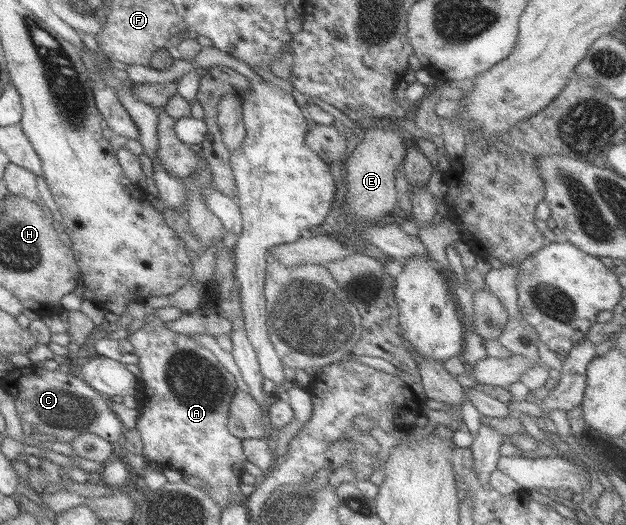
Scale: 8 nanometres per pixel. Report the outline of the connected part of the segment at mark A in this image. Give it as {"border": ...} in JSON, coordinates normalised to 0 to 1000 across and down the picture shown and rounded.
{"border":[[[235,590],[233,594],[235,606],[227,623],[217,623],[214,632],[204,634],[203,646],[209,659],[214,663],[214,672],[219,676],[217,697],[222,703],[222,718],[220,733],[217,735],[217,749],[214,750],[214,758],[217,762],[217,779],[220,779],[220,792],[216,802],[216,819],[222,825],[225,844],[227,844],[227,865],[228,872],[235,880],[244,880],[251,890],[256,891],[273,891],[276,895],[283,895],[292,910],[316,910],[327,918],[327,926],[318,930],[327,945],[334,952],[340,952],[347,964],[356,966],[363,964],[363,960],[372,960],[372,956],[382,956],[382,960],[390,960],[393,956],[393,949],[383,939],[383,907],[388,903],[390,895],[387,891],[387,884],[393,876],[385,857],[385,840],[382,834],[375,834],[361,813],[361,796],[364,790],[364,770],[367,768],[371,750],[379,743],[375,730],[372,726],[372,718],[367,710],[364,710],[343,684],[337,669],[332,669],[326,661],[321,661],[313,650],[307,646],[305,640],[296,640],[283,636],[281,632],[273,632],[273,629],[267,629],[262,623],[262,613],[256,611],[246,598],[243,598],[241,590]]]}

